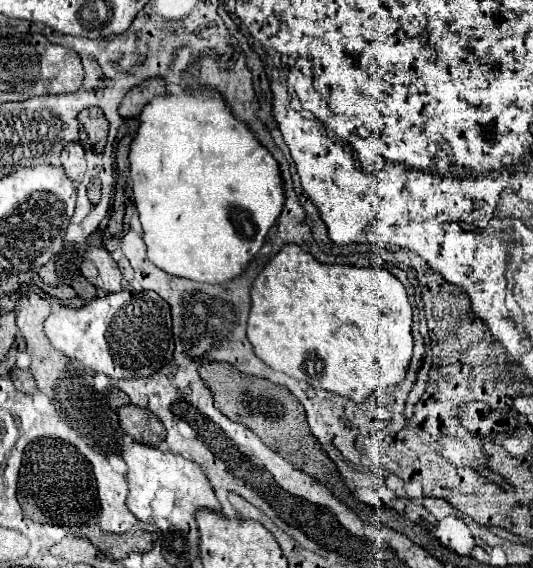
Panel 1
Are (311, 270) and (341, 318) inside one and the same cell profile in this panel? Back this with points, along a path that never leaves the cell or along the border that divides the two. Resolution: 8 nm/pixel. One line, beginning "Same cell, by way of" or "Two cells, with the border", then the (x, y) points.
Same cell, by way of (340, 311)

